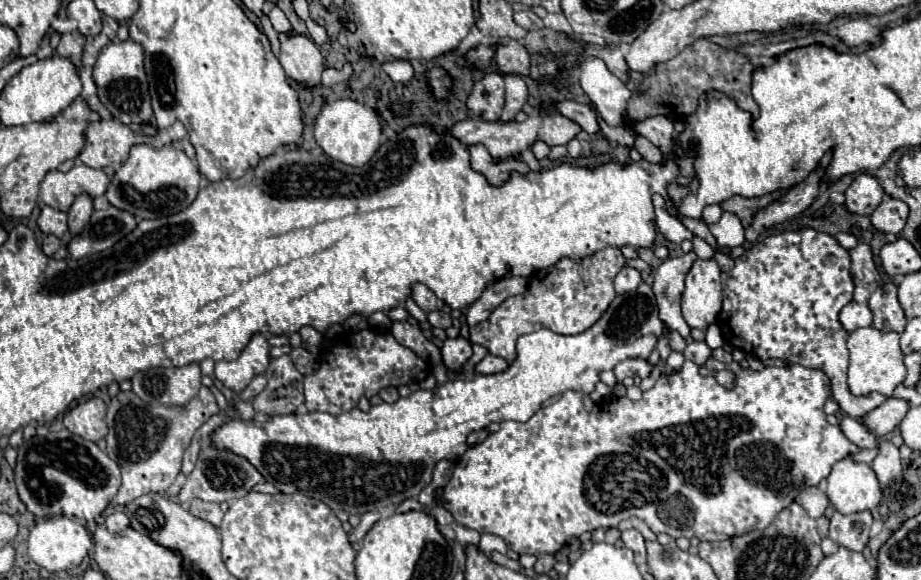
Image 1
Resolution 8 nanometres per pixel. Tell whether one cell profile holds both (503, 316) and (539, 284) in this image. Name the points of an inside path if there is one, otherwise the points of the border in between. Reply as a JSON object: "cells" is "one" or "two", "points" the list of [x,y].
{"cells":"one","points":[[520,312],[538,317]]}

